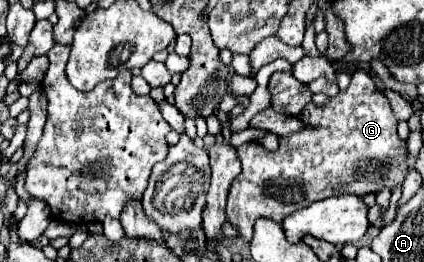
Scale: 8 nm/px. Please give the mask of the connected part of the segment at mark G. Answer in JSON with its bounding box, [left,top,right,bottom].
[226,70,408,242]

